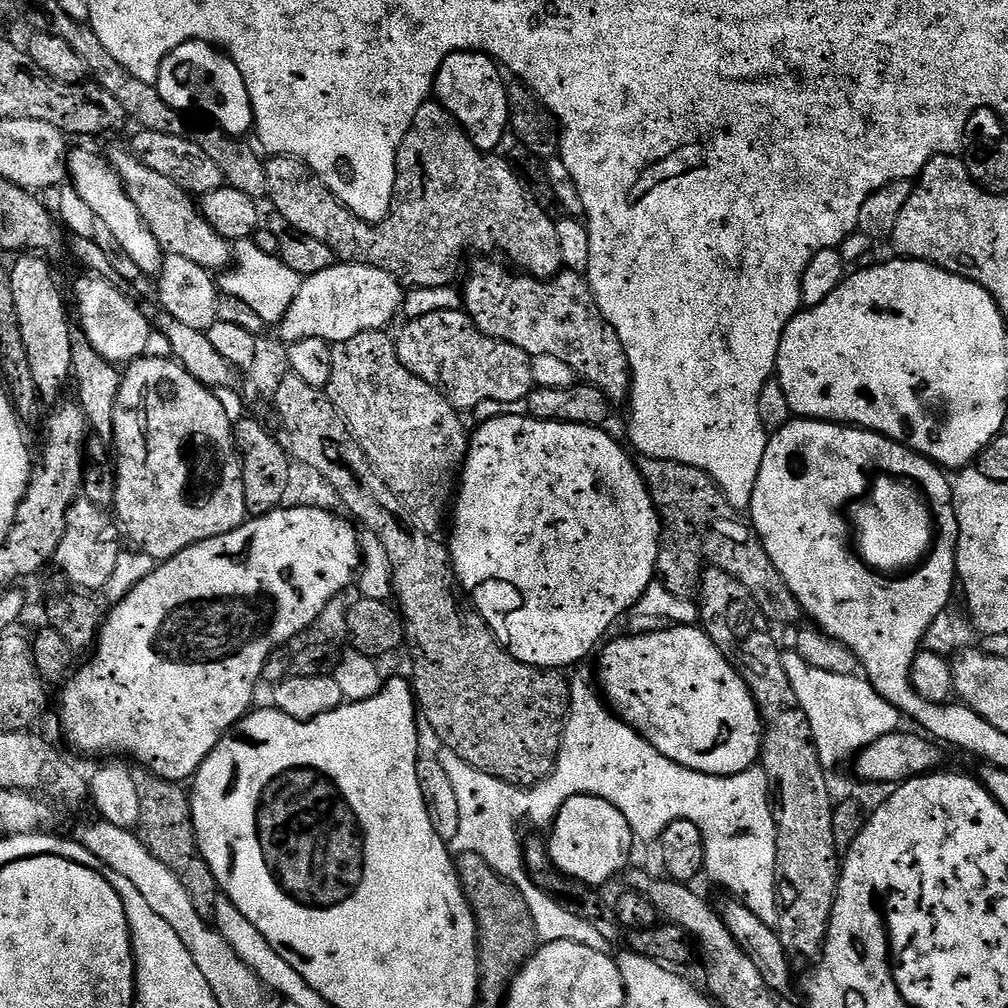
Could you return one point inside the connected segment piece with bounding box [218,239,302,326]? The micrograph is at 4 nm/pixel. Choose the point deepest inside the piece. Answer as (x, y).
(264, 282)

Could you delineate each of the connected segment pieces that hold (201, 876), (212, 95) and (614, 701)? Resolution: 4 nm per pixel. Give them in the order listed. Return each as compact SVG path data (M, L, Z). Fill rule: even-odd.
M140 766L132 772L134 786L138 786L138 800L142 802L142 814L138 825L138 835L144 845L178 874L178 882L186 886L186 894L194 898L194 906L206 918L212 918L218 912L218 897L221 895L210 866L205 862L196 841L196 831L192 825L192 802L187 791L184 792L175 780L164 780L147 768Z
M191 40L178 46L162 62L155 86L160 97L171 108L185 114L192 114L192 111L205 112L212 119L209 121L215 122L222 131L230 136L240 138L245 135L243 132L253 131L252 103L250 94L246 90L246 82L232 59L213 45L205 44L202 40Z
M688 624L681 628L669 626L657 632L627 634L617 640L609 639L603 645L604 653L603 648L599 653L598 684L603 699L612 711L639 736L646 737L654 750L709 778L731 778L742 774L759 761L764 723L760 720L760 712L756 709L746 682L742 682L742 678L718 650L718 646L714 646L703 627L695 627L691 628Z

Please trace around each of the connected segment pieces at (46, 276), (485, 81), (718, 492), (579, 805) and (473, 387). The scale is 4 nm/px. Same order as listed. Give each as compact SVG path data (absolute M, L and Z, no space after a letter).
M23 253L10 268L11 289L14 292L16 323L23 338L30 372L41 397L58 397L73 375L72 346L70 332L72 323L68 318L64 296L52 274L51 266L43 255Z
M455 52L446 57L436 75L436 87L434 89L435 99L443 104L448 113L450 113L450 115L464 127L464 131L472 138L472 145L479 148L480 151L485 154L492 154L497 151L496 147L498 147L504 140L504 132L506 136L506 133L510 128L508 122L508 84L506 83L506 80L503 80L503 78L500 77L499 71L501 72L501 69L498 67L497 61L493 60L490 56L484 55L483 52Z
M649 456L639 461L638 467L662 521L664 533L656 574L670 595L688 596L691 592L693 595L700 587L705 567L711 566L738 578L773 625L792 624L802 616L798 598L786 586L786 578L778 574L778 566L770 562L760 535L745 517L744 520L740 517L743 516L741 509L728 501L715 478L694 466Z
M570 798L552 821L550 831L552 837L547 837L546 843L553 866L557 872L578 883L603 886L607 880L614 879L620 871L623 873L629 867L628 855L632 852L632 844L634 845L632 827L618 806L610 806L610 802L602 798Z
M459 311L428 312L410 321L395 337L402 366L438 389L458 410L474 410L487 400L509 406L527 401L536 387L532 357L518 350L518 346L482 334L467 311Z

